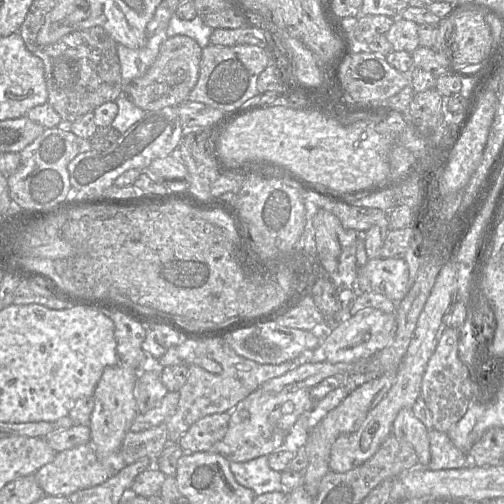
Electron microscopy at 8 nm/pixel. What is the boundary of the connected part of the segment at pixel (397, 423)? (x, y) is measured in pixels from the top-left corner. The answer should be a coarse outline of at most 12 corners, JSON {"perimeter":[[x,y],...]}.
{"perimeter":[[412,408],[400,410],[392,434],[410,444],[419,466],[431,459],[429,430]]}

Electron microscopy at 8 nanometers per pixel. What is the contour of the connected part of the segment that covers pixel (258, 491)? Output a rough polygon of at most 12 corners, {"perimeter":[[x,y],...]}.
{"perimeter":[[268,456],[230,462],[236,481],[256,496],[288,490]]}

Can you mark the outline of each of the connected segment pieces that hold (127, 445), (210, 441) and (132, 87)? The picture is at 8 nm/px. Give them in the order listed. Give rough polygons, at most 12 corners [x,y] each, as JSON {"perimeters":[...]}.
{"perimeters":[[[165,423],[129,431],[121,460],[156,459],[168,443]],[[230,412],[205,416],[178,444],[209,451],[226,435]],[[168,37],[123,95],[144,111],[183,104],[202,48]]]}

